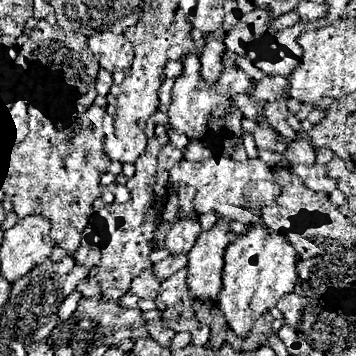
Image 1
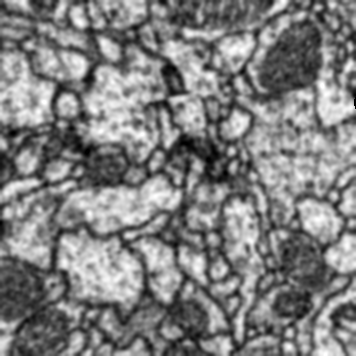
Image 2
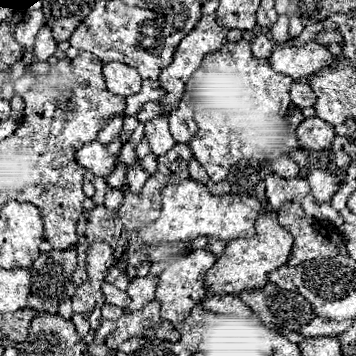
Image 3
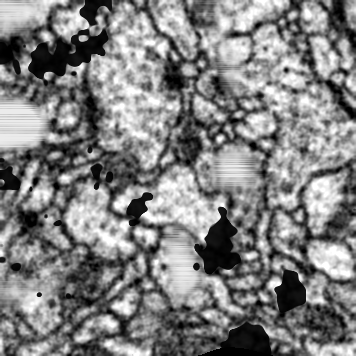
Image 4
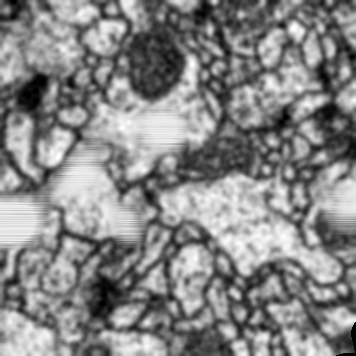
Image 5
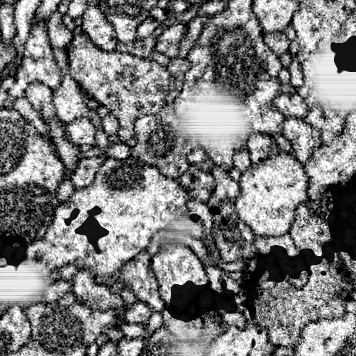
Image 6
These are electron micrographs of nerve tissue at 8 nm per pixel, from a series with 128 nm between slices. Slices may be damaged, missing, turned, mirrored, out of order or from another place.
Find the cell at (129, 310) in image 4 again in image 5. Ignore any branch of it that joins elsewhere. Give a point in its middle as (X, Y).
(156, 237)

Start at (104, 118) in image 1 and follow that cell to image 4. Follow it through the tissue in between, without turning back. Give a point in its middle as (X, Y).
(258, 125)

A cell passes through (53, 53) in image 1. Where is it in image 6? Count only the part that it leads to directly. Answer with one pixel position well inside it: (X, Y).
(130, 86)

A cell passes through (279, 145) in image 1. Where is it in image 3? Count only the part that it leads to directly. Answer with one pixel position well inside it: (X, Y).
(284, 166)

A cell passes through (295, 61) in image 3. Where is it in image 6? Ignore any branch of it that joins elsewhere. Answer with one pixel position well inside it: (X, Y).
(276, 12)

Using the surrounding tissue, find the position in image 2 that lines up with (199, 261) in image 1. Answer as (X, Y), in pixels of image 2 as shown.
(163, 263)

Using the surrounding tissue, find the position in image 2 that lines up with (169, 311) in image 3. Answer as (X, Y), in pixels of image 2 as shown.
(171, 300)

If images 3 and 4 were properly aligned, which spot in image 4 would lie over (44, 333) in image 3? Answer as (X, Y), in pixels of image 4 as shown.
(312, 304)

